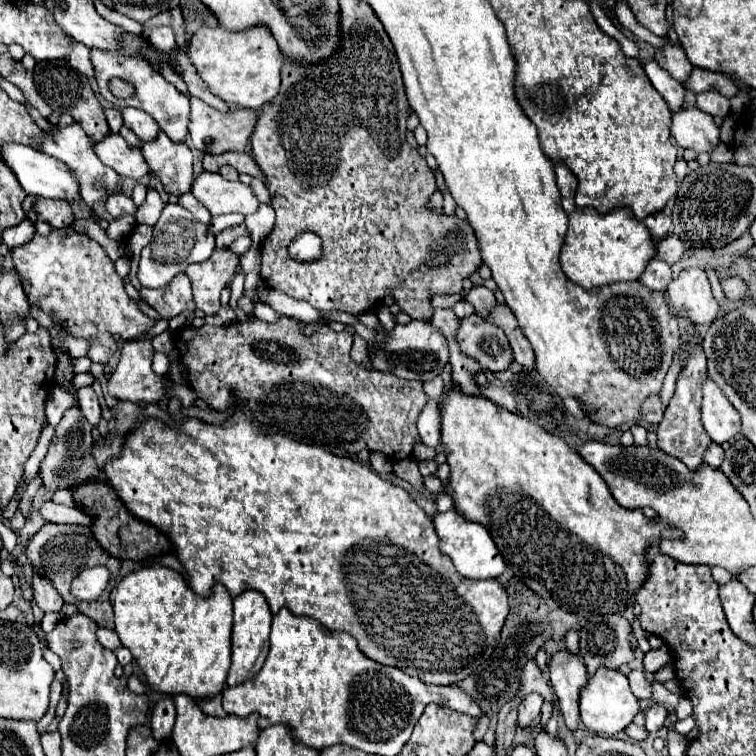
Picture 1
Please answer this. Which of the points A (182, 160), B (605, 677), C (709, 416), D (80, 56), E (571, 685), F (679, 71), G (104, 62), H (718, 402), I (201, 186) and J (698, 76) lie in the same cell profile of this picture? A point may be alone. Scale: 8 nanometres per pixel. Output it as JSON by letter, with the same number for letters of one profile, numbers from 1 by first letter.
{"A":1,"B":2,"C":3,"D":4,"E":5,"F":6,"G":7,"H":3,"I":8,"J":9}

